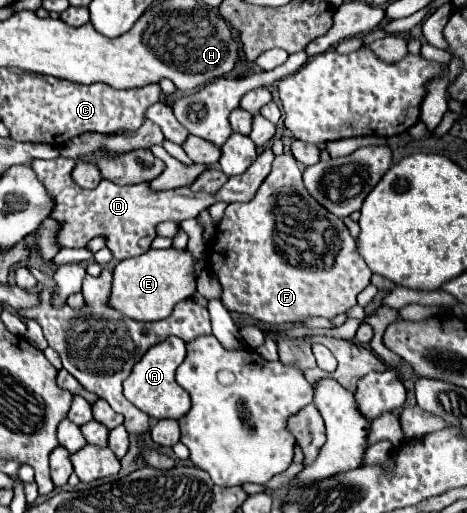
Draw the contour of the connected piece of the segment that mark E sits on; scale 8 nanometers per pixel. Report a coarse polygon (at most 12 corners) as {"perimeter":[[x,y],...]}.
{"perimeter":[[149,250],[113,270],[109,308],[157,322],[195,294],[189,252]]}

